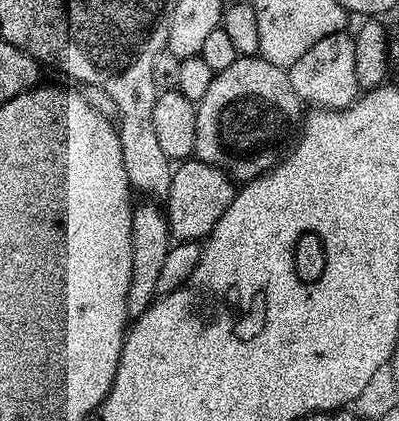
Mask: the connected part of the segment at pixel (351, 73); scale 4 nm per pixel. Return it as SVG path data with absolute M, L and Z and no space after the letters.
M346 31L329 34L329 38L321 38L321 42L309 46L304 56L293 62L293 66L289 69L289 82L293 82L293 90L300 99L316 109L345 109L361 95L353 56L354 42Z

